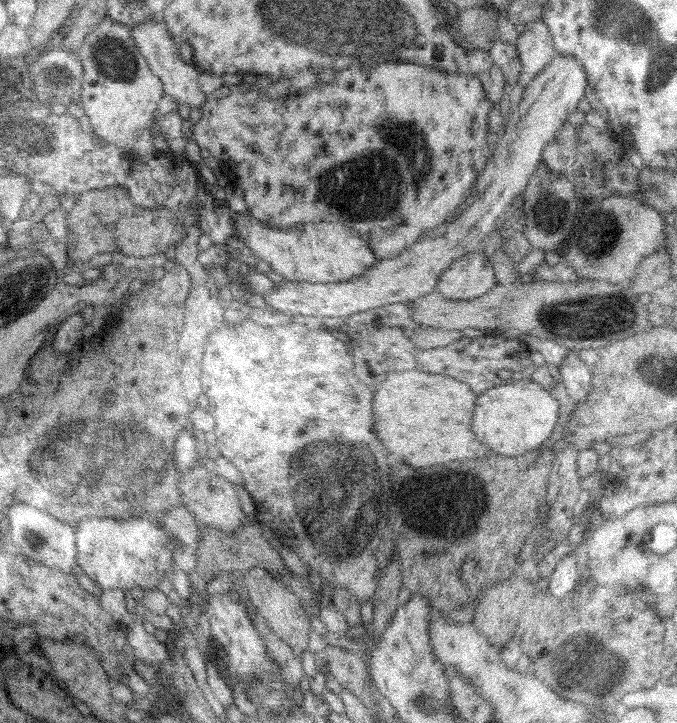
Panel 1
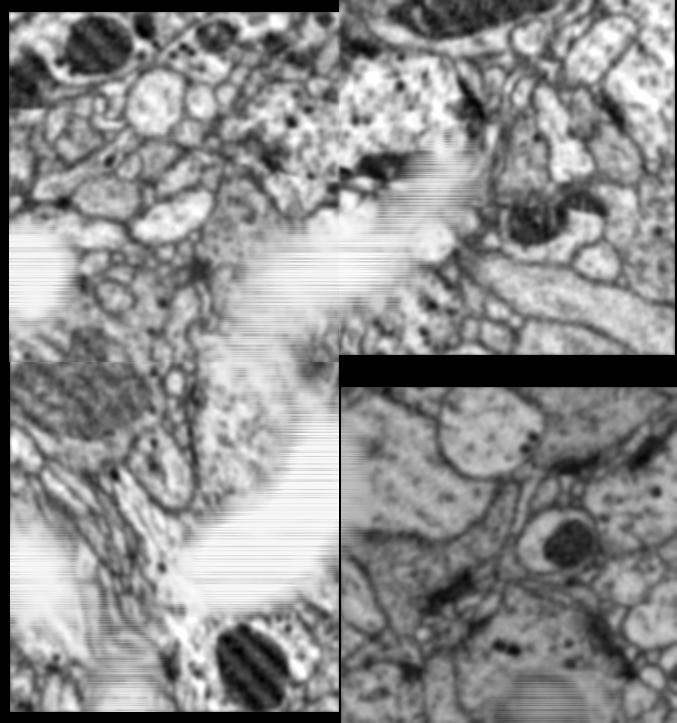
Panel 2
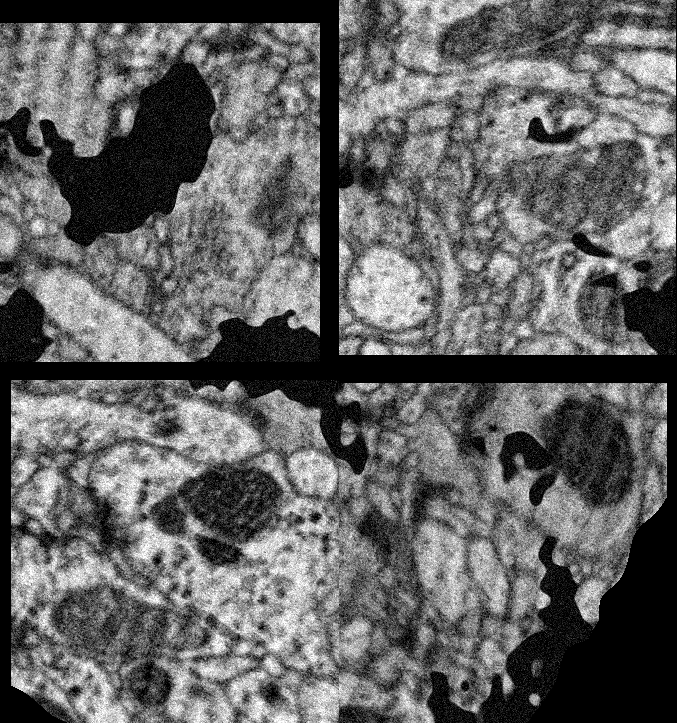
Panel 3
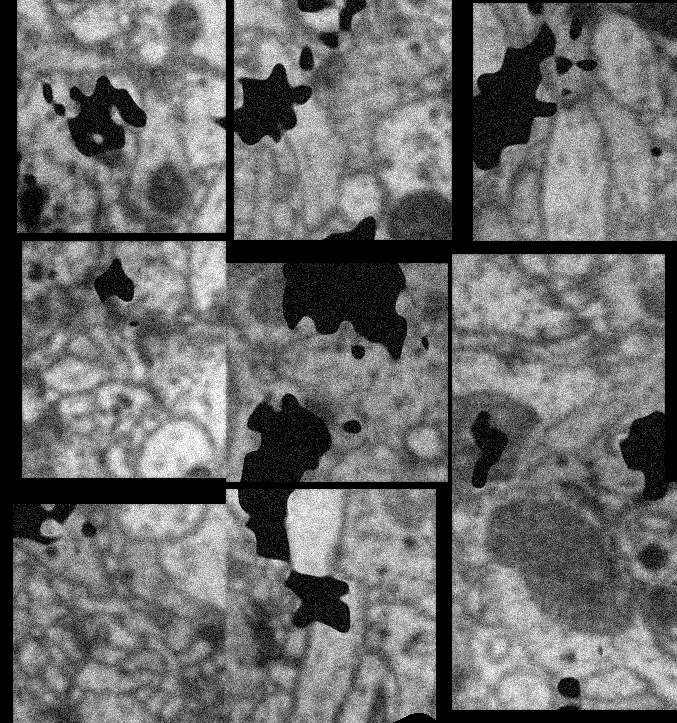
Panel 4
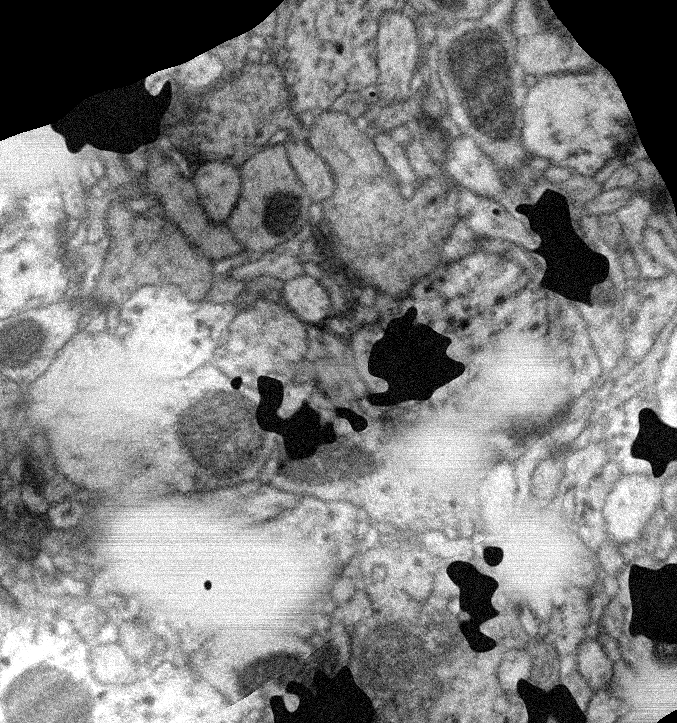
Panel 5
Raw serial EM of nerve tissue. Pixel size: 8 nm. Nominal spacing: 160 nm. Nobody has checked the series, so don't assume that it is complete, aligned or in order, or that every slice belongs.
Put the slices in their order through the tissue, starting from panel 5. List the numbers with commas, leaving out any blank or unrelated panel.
5, 2, 1, 3, 4

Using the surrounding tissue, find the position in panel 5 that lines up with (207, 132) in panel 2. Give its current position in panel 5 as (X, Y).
(570, 482)

